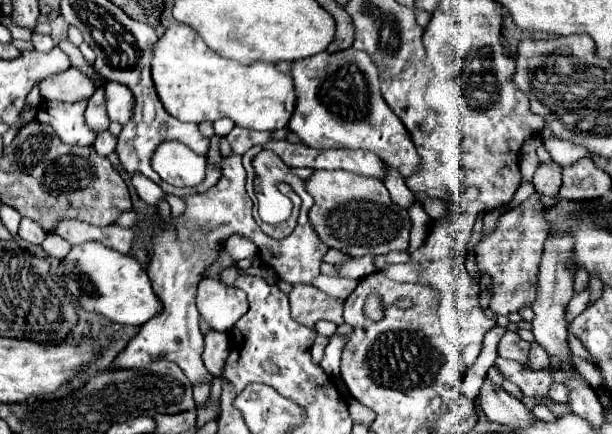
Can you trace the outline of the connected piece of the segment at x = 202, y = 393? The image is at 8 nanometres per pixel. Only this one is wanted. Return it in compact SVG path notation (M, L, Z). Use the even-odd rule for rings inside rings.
M208 383L196 385L196 387L194 387L194 401L196 401L196 407L204 407L206 401L208 401L208 395L210 395L210 385L208 385Z

